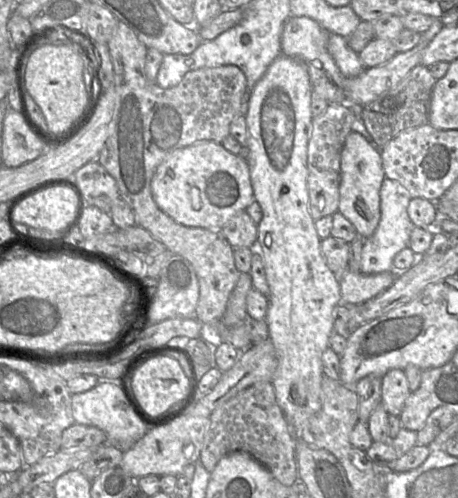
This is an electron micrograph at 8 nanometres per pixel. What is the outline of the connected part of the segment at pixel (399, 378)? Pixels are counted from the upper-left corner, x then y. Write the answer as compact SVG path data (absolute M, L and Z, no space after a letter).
M392 369L382 377L382 400L386 412L399 416L410 395L407 376L402 369Z

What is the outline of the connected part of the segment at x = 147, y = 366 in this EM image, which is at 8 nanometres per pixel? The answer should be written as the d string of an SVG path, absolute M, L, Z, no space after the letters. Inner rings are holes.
M157 356L131 371L129 387L145 413L158 415L186 395L188 381L176 360Z

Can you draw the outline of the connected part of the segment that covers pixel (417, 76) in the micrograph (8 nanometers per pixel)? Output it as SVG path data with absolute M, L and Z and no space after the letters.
M418 65L395 87L362 107L364 126L380 149L400 132L428 123L431 94L436 81L428 67Z

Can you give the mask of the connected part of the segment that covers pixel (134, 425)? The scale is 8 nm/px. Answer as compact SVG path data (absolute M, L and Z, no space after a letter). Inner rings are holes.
M100 381L88 391L71 394L71 402L74 423L101 429L107 435L107 442L118 445L121 449L133 445L147 432L147 428L130 407L117 381Z

